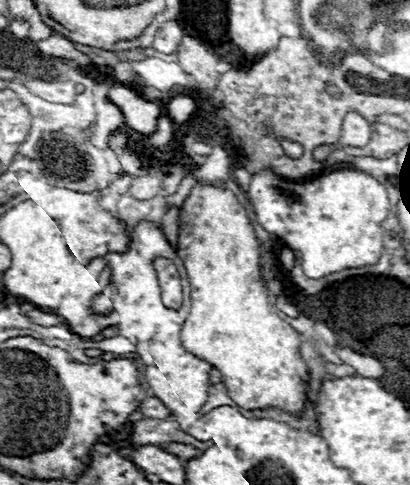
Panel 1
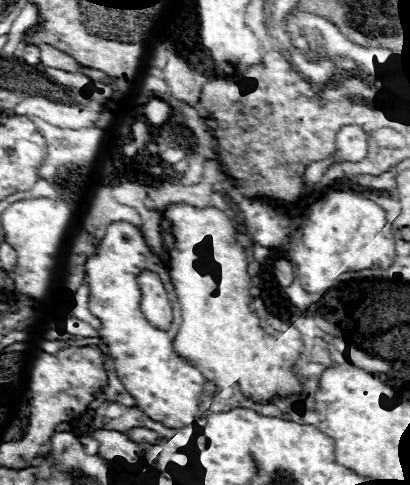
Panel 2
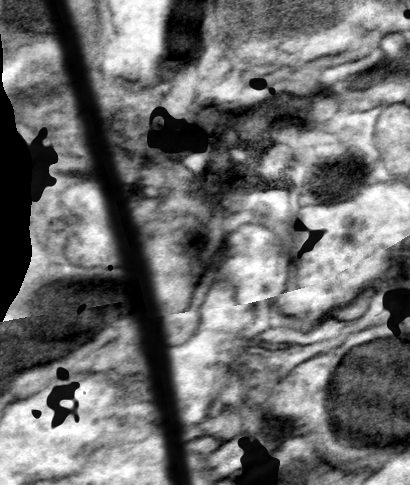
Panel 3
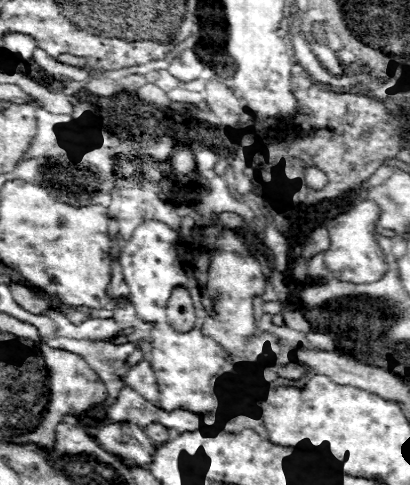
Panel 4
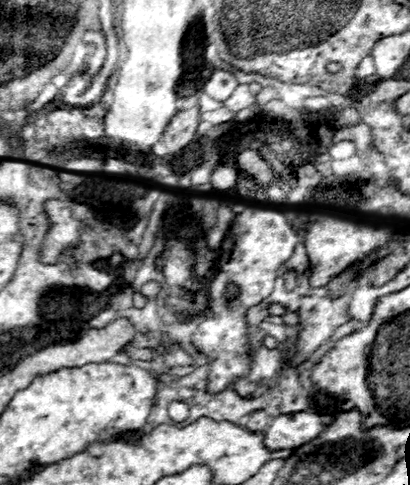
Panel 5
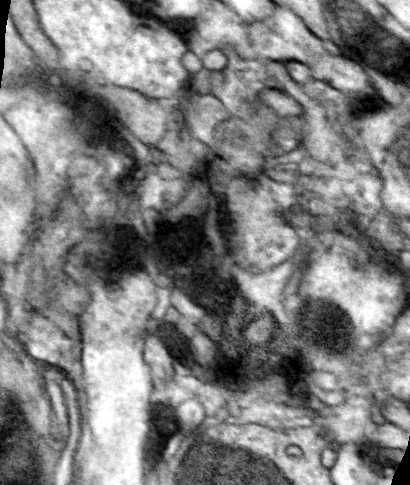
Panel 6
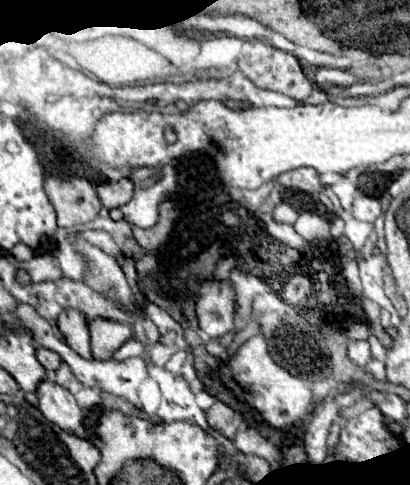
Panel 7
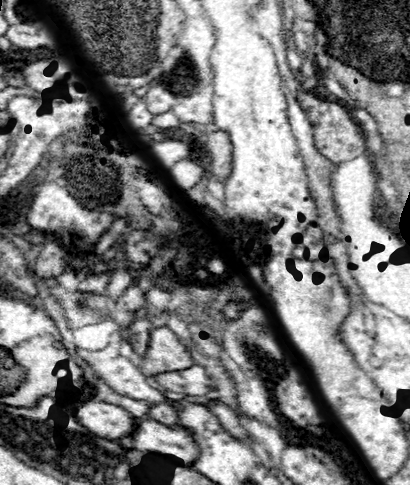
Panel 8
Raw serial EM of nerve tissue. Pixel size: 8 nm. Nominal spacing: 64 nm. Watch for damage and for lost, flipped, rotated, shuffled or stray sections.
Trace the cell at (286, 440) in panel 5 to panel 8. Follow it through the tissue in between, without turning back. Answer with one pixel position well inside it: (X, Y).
(110, 422)

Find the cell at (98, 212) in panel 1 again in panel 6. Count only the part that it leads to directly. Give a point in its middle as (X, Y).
(338, 268)

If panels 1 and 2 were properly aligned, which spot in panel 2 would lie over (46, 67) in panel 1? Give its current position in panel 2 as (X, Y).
(64, 93)

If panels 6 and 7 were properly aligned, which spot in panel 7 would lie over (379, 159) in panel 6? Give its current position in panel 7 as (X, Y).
(144, 426)

